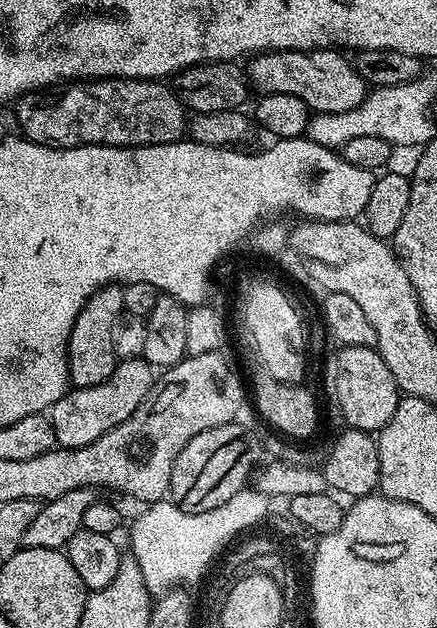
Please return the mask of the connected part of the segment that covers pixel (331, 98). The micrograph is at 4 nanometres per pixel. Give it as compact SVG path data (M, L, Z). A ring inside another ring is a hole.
M316 48L310 52L263 52L247 64L248 82L258 93L295 94L314 113L341 114L354 110L367 95L365 79L357 73L354 61L332 48Z

